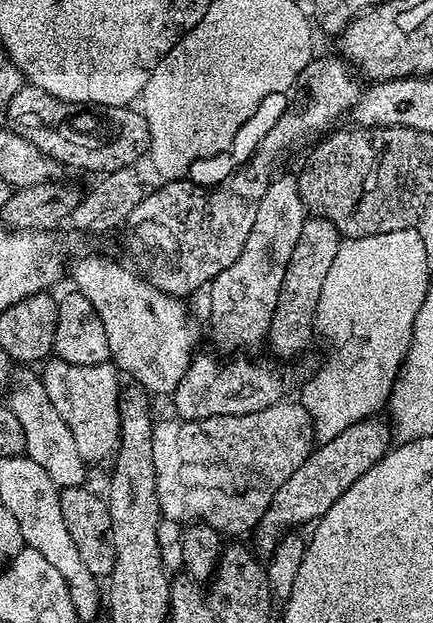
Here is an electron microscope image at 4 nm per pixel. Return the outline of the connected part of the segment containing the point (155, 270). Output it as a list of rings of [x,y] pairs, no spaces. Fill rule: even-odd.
[[[337,54],[320,55],[311,58],[307,62],[311,63],[299,70],[298,81],[292,91],[294,100],[279,113],[278,120],[255,145],[250,160],[243,167],[224,176],[215,187],[189,183],[191,180],[186,177],[163,182],[163,187],[147,190],[140,205],[132,209],[128,220],[130,247],[134,251],[146,251],[144,278],[156,289],[187,297],[202,286],[203,290],[218,273],[232,265],[243,252],[259,212],[260,201],[279,170],[278,162],[305,139],[321,136],[333,119],[353,108],[364,90],[363,84],[358,84],[355,68]]]

